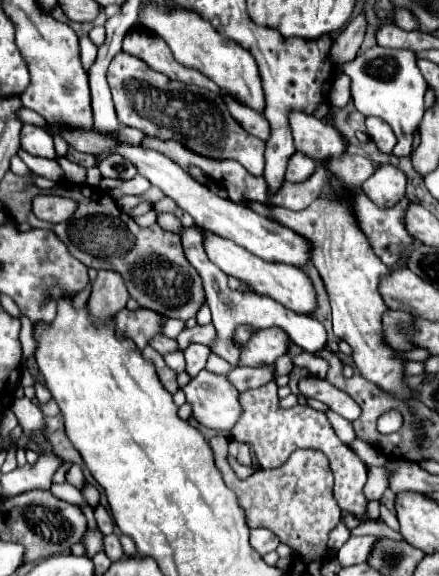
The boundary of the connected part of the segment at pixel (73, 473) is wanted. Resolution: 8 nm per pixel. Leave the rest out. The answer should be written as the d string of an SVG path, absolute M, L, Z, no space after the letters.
M71 464L69 470L67 470L67 474L65 474L65 480L67 480L69 484L73 484L75 488L81 488L83 482L85 482L85 478L83 478L83 470L81 470L77 464Z

